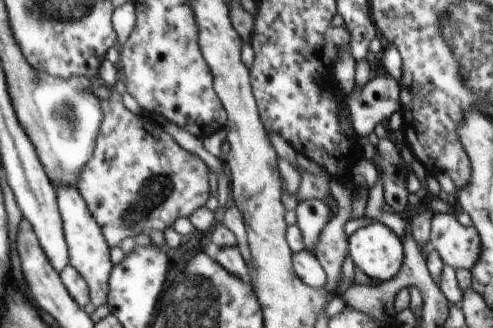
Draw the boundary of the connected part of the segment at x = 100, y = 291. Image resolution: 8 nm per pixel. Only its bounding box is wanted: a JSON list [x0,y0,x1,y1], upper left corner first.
[54,186,113,308]

